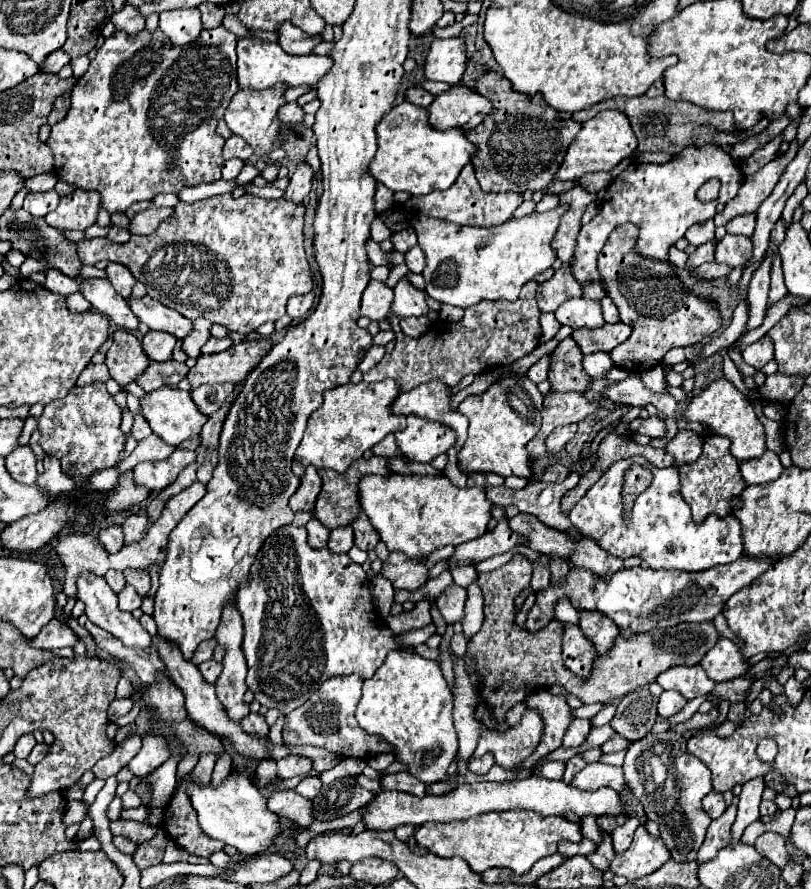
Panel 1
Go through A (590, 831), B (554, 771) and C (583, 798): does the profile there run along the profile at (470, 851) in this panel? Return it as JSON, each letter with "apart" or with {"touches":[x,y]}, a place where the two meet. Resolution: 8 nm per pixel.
{"A":{"touches":[580,830]},"B":"apart","C":{"touches":[489,812]}}

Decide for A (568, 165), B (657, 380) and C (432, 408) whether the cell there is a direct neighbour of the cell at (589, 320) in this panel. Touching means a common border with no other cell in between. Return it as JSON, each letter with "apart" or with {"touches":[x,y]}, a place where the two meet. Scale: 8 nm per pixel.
{"A":"apart","B":"apart","C":"apart"}

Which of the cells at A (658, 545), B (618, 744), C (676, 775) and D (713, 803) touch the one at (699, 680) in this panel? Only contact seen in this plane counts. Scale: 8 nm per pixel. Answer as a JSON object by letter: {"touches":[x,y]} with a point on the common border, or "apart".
{"A":"apart","B":"apart","C":"apart","D":"apart"}

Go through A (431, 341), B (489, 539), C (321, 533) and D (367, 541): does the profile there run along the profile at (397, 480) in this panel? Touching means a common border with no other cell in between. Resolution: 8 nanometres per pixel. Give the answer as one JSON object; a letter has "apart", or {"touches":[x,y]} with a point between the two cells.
{"A":"apart","B":{"touches":[472,539]},"C":"apart","D":{"touches":[371,525]}}

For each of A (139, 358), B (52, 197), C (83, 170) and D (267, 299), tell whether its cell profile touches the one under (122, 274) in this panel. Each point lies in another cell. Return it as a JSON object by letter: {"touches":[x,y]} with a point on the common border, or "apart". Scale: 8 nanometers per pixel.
{"A":"apart","B":"apart","C":"apart","D":{"touches":[126,267]}}

